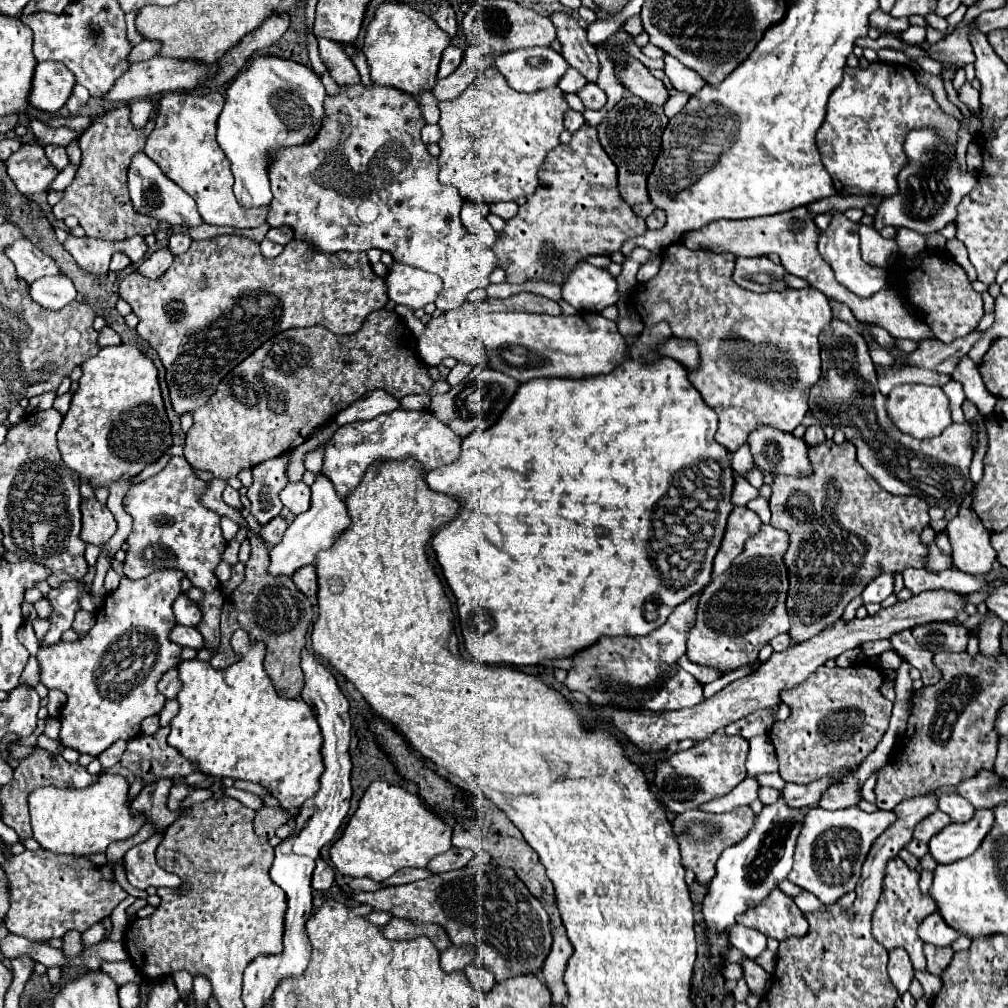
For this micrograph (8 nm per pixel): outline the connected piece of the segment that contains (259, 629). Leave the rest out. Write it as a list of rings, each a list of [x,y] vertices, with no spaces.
[[[250,529],[246,537],[252,543],[252,555],[246,563],[246,579],[224,601],[222,621],[220,621],[222,639],[210,663],[216,669],[224,669],[236,663],[236,655],[230,647],[230,637],[236,629],[246,629],[252,641],[264,641],[268,645],[266,673],[272,677],[276,691],[282,697],[300,697],[304,689],[304,673],[300,669],[300,655],[306,649],[306,633],[314,623],[314,607],[308,601],[308,597],[296,587],[290,575],[268,573],[268,565],[270,565],[268,543],[260,535],[254,535]]]

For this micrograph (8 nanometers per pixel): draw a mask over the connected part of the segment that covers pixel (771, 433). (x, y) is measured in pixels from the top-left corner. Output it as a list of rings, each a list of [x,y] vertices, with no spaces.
[[[760,425],[748,435],[748,447],[758,469],[772,475],[804,477],[812,473],[808,465],[808,447],[802,439],[780,429]]]

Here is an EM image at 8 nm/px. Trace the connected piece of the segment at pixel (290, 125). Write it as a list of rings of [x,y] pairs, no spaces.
[[[254,57],[254,61],[252,61],[252,65],[244,71],[244,73],[240,73],[238,77],[236,77],[236,81],[228,87],[228,91],[226,91],[226,105],[224,105],[224,111],[220,113],[220,117],[218,117],[218,145],[222,147],[222,151],[226,153],[226,157],[230,159],[230,163],[232,163],[232,175],[234,175],[234,179],[236,179],[236,183],[234,183],[234,195],[236,195],[236,199],[238,199],[238,203],[242,205],[242,207],[246,207],[246,209],[254,209],[254,207],[268,207],[270,203],[272,203],[272,189],[270,189],[270,173],[268,173],[268,169],[270,169],[270,165],[272,165],[272,153],[274,151],[278,151],[278,149],[286,149],[286,147],[294,147],[294,145],[304,145],[304,143],[310,143],[310,141],[314,141],[316,139],[316,135],[318,135],[318,131],[320,131],[320,127],[322,127],[322,119],[324,119],[324,99],[326,99],[326,91],[324,91],[324,83],[322,83],[322,79],[312,71],[312,69],[308,69],[308,67],[304,67],[304,65],[298,65],[298,63],[294,63],[294,61],[286,61],[286,59],[280,59],[280,57]]]

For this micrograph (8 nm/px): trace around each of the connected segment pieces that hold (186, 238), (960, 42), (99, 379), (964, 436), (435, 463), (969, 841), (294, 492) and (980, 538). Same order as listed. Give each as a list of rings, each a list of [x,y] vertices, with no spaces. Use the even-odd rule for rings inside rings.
[[[180,233],[180,235],[172,235],[172,237],[170,237],[168,247],[170,247],[170,251],[172,251],[174,255],[180,255],[180,253],[184,253],[184,251],[190,247],[190,243],[192,243],[190,235]]]
[[[968,27],[956,29],[954,33],[950,33],[946,39],[942,39],[940,43],[928,47],[926,43],[922,45],[926,51],[930,51],[930,55],[940,61],[940,63],[954,63],[956,67],[964,67],[966,63],[974,61],[974,53],[968,41]]]
[[[132,345],[102,347],[98,355],[82,363],[82,377],[74,391],[70,409],[58,431],[58,449],[62,461],[76,471],[94,489],[108,487],[122,477],[138,475],[146,465],[158,461],[172,447],[172,425],[168,421],[162,391],[158,383],[158,369],[154,363]]]
[[[832,319],[832,323],[826,327],[826,333],[820,335],[822,345],[822,377],[820,381],[810,389],[810,411],[814,417],[818,417],[824,425],[830,425],[834,429],[842,429],[846,439],[854,443],[858,449],[858,461],[860,465],[874,477],[874,481],[892,495],[916,495],[924,499],[928,505],[938,505],[942,509],[948,509],[954,503],[964,501],[964,497],[972,491],[972,479],[970,479],[970,459],[972,459],[972,429],[968,423],[964,425],[950,425],[944,429],[938,437],[932,439],[912,439],[910,435],[902,433],[894,421],[888,417],[886,401],[888,397],[882,395],[876,387],[876,371],[872,357],[868,353],[868,345],[860,333],[856,333],[848,323]]]
[[[396,409],[370,421],[356,421],[338,427],[334,437],[326,445],[322,473],[334,481],[340,497],[346,499],[352,495],[356,485],[360,485],[370,465],[386,461],[404,461],[412,457],[422,467],[422,471],[428,473],[454,463],[460,457],[460,447],[462,439],[452,429],[448,429],[448,425],[438,421],[430,411]]]
[[[978,811],[968,823],[950,823],[930,839],[930,855],[936,863],[954,863],[978,849],[992,827],[992,811]]]
[[[296,481],[296,483],[288,483],[282,493],[280,493],[280,501],[284,503],[284,507],[288,507],[294,515],[308,511],[310,507],[310,487],[304,481]]]
[[[968,501],[962,503],[960,513],[948,523],[946,533],[948,533],[950,545],[952,545],[954,565],[956,565],[960,571],[970,573],[970,575],[976,575],[976,573],[986,575],[986,573],[992,569],[992,561],[996,559],[996,553],[994,553],[994,549],[990,547],[990,533],[984,529],[982,521],[972,513]]]

